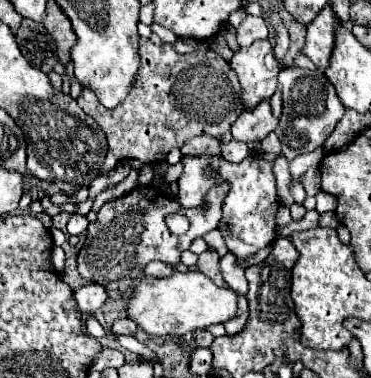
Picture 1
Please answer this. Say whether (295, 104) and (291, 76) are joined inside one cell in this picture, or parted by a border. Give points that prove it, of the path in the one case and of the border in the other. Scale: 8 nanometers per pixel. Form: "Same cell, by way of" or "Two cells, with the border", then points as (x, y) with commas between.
Same cell, by way of (286, 92)

